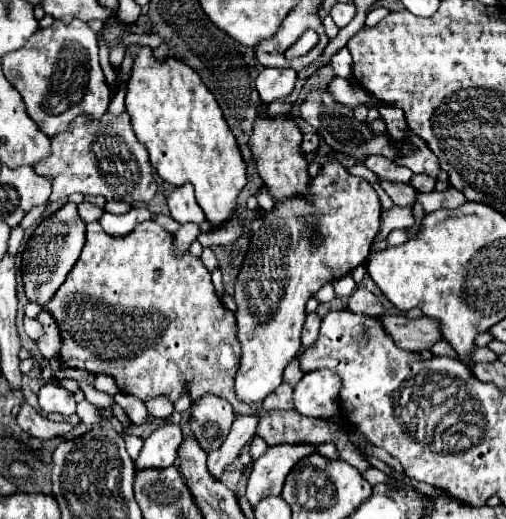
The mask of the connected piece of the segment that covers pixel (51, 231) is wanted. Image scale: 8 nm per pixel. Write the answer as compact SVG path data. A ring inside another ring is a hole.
M67 202L55 214L41 220L33 236L27 240L27 248L23 252L21 262L23 286L29 302L45 306L45 302L53 298L53 294L59 290L59 286L65 282L67 274L79 260L83 244L85 244L85 222L77 214L77 204Z

